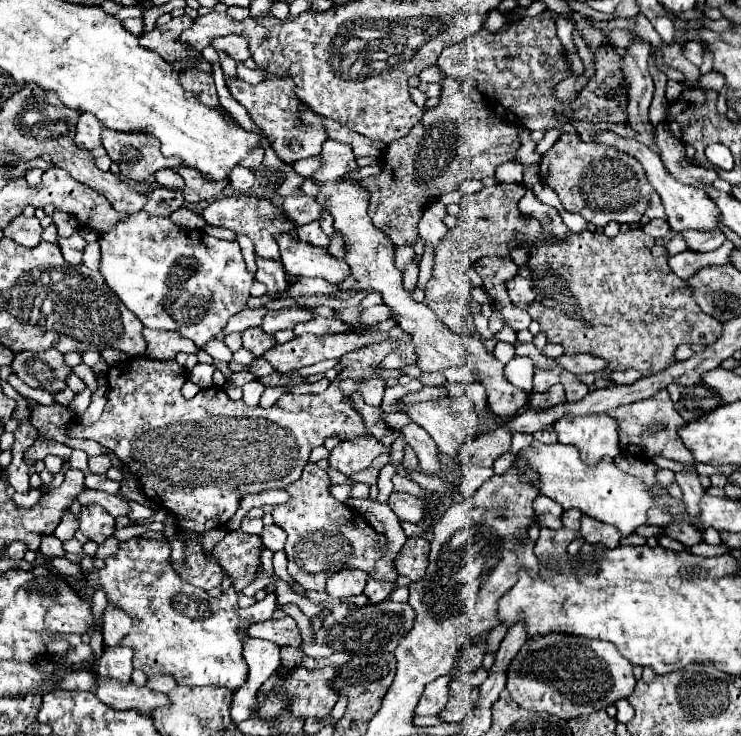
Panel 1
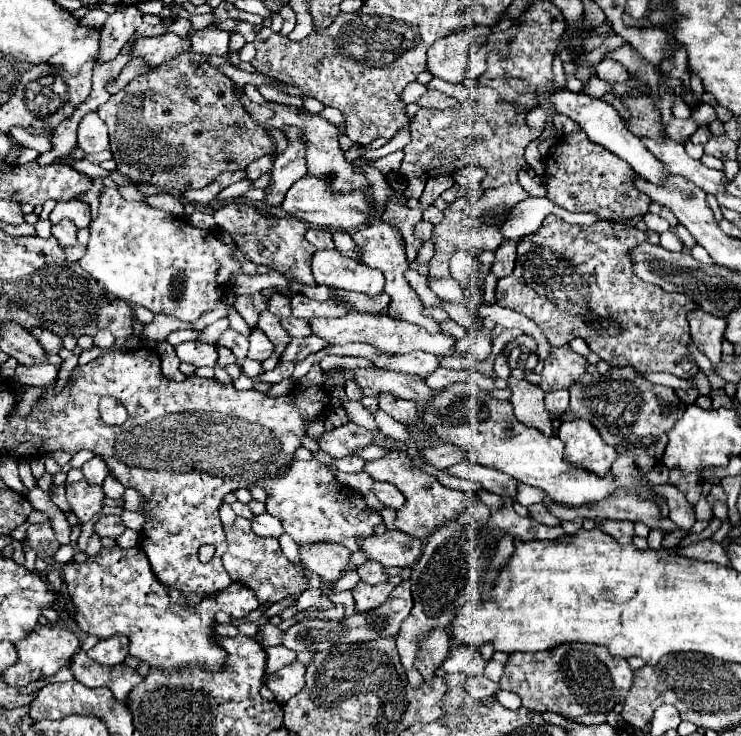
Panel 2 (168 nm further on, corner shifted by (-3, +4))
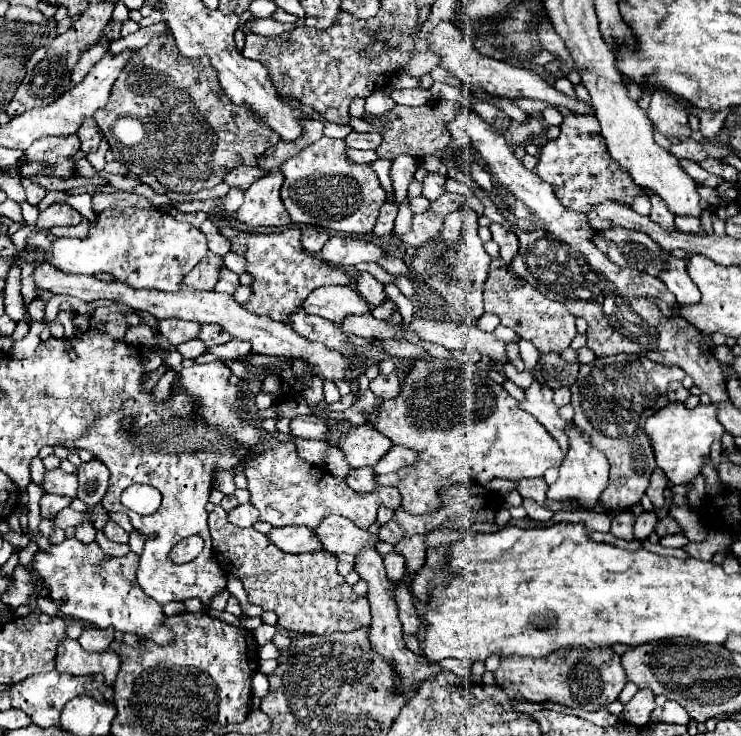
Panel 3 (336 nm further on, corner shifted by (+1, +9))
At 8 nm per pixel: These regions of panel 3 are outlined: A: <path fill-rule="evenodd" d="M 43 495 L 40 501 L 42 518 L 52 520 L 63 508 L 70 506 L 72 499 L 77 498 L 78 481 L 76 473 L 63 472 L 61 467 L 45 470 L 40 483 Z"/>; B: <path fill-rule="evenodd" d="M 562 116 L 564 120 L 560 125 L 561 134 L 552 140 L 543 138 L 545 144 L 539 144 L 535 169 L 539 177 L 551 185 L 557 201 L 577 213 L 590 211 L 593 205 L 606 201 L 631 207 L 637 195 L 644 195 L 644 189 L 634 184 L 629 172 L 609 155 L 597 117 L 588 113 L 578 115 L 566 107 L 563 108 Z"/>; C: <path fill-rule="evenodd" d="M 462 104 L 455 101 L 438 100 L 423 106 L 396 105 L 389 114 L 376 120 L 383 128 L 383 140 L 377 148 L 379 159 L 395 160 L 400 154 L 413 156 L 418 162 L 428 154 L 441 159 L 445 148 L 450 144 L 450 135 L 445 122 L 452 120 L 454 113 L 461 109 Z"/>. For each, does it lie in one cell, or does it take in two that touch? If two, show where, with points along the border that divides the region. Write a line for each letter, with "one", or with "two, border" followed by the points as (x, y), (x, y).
A: two, border (43, 493), (59, 493), (69, 495), (72, 498)
B: one
C: one

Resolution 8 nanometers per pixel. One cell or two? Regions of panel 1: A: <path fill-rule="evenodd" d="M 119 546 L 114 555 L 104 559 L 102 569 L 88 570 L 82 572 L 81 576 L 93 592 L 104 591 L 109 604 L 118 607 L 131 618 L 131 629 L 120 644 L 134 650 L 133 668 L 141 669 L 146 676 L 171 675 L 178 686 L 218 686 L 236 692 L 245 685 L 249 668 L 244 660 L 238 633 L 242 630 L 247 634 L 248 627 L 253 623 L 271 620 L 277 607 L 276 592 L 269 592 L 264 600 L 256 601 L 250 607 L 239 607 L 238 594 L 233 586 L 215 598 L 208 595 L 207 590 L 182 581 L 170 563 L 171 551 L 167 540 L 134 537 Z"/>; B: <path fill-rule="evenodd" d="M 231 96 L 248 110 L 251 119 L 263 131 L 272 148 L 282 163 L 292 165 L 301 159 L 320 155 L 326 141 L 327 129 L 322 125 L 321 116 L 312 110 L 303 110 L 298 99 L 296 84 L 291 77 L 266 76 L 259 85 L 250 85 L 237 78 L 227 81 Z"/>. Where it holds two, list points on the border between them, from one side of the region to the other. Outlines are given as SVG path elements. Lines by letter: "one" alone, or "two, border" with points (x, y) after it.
A: one
B: one

